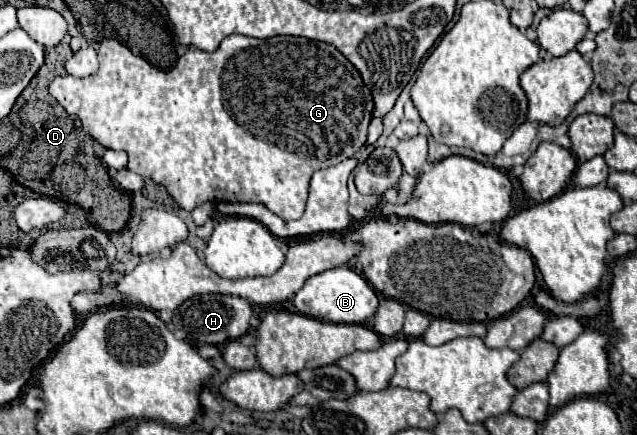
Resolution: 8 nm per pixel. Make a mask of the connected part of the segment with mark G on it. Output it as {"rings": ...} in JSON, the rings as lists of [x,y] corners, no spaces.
{"rings":[[[229,35],[229,37],[225,37],[223,41],[221,41],[221,45],[219,45],[219,49],[217,51],[213,51],[213,53],[207,53],[207,51],[201,51],[201,49],[189,49],[183,57],[179,57],[179,61],[177,61],[177,65],[171,69],[171,71],[161,71],[161,69],[157,69],[157,67],[153,67],[149,61],[145,61],[143,57],[139,57],[139,55],[133,55],[125,45],[121,45],[117,39],[105,39],[105,41],[101,41],[99,43],[99,63],[101,63],[101,67],[99,67],[99,71],[95,73],[95,75],[91,75],[91,77],[85,77],[85,79],[77,79],[77,77],[71,77],[71,75],[65,75],[65,77],[55,77],[53,81],[51,81],[51,85],[49,85],[49,93],[59,101],[59,105],[69,113],[69,115],[77,115],[79,119],[81,119],[81,123],[83,123],[83,129],[97,141],[97,143],[101,143],[103,147],[107,147],[107,149],[121,149],[121,151],[125,151],[127,155],[129,155],[129,169],[133,171],[133,173],[137,173],[137,175],[141,175],[141,177],[149,177],[149,179],[153,179],[155,183],[159,183],[159,185],[163,185],[165,189],[167,189],[167,193],[185,209],[185,211],[193,211],[197,205],[201,205],[201,203],[205,203],[205,201],[211,201],[211,203],[263,203],[269,211],[273,211],[275,215],[279,215],[281,219],[285,219],[285,221],[293,221],[293,219],[299,219],[301,215],[303,215],[303,211],[305,211],[305,201],[307,201],[307,193],[309,193],[309,179],[311,179],[311,175],[315,173],[315,171],[319,171],[319,169],[327,169],[327,167],[333,167],[333,165],[337,165],[337,163],[341,163],[341,161],[345,161],[345,159],[349,159],[349,157],[355,157],[363,147],[365,147],[365,141],[367,141],[367,127],[369,127],[369,119],[373,117],[373,97],[371,97],[371,91],[369,91],[369,87],[365,87],[365,83],[363,83],[363,79],[361,79],[361,75],[359,75],[359,71],[345,59],[345,55],[343,53],[339,53],[333,45],[329,45],[329,43],[321,43],[321,41],[311,41],[311,39],[305,39],[305,37],[271,37],[271,39],[251,39],[251,37],[245,37],[245,35]]]}

